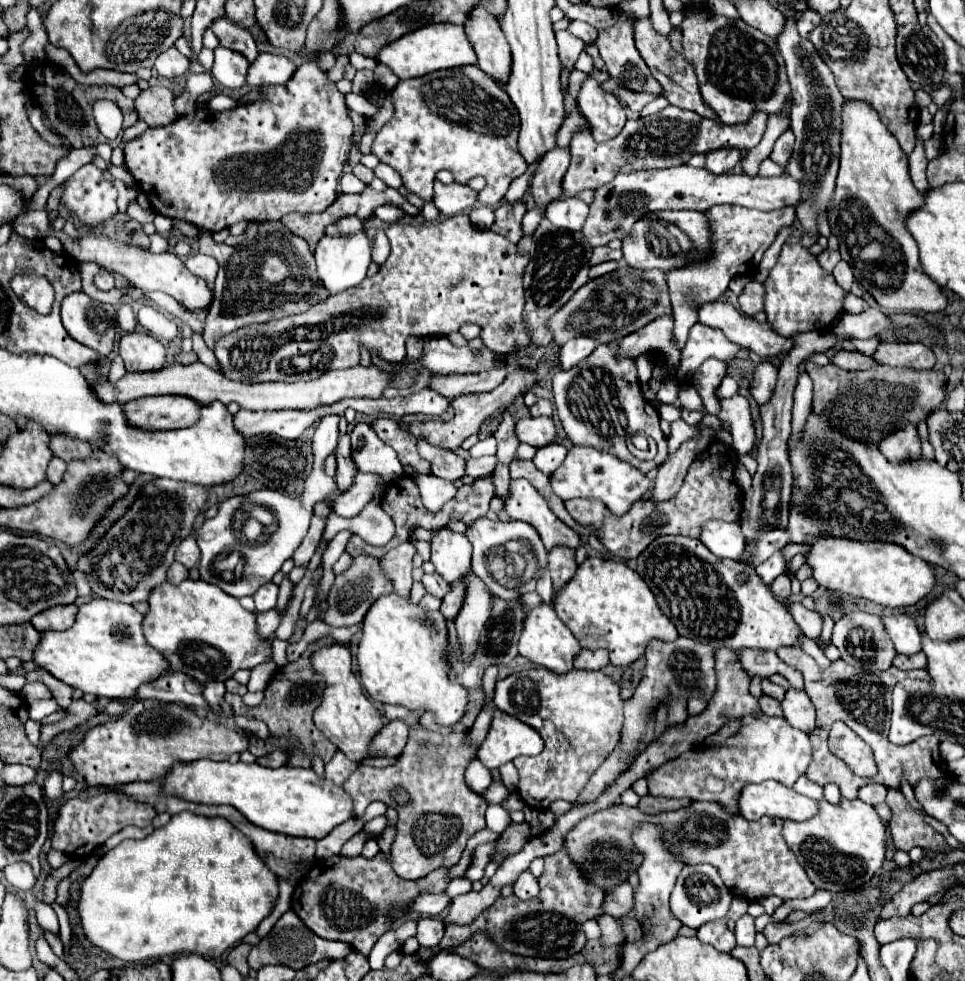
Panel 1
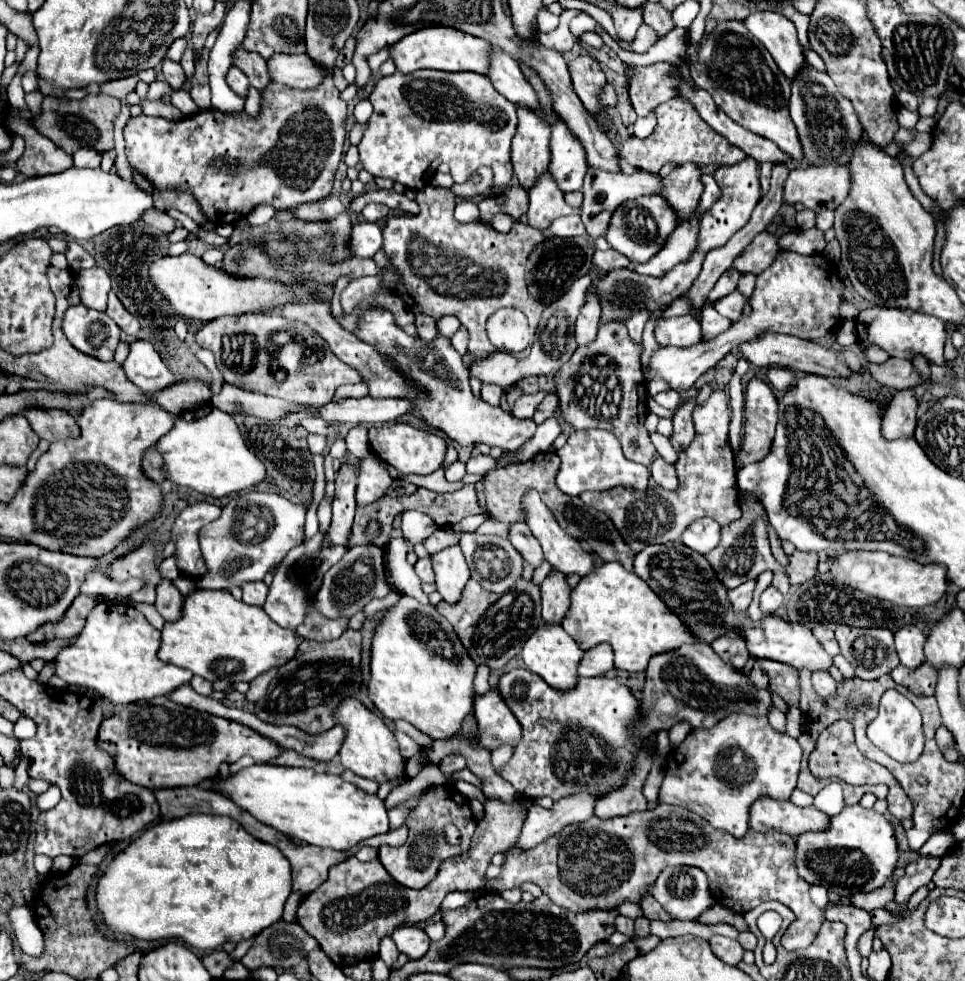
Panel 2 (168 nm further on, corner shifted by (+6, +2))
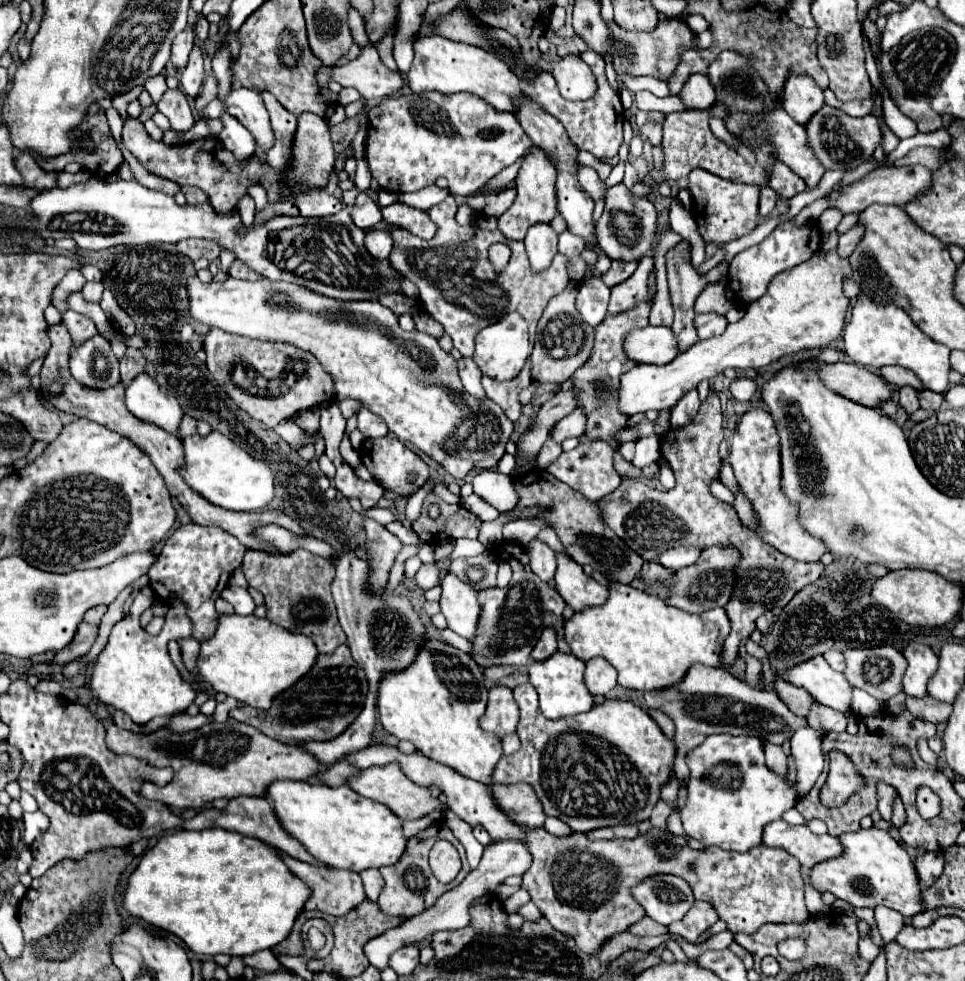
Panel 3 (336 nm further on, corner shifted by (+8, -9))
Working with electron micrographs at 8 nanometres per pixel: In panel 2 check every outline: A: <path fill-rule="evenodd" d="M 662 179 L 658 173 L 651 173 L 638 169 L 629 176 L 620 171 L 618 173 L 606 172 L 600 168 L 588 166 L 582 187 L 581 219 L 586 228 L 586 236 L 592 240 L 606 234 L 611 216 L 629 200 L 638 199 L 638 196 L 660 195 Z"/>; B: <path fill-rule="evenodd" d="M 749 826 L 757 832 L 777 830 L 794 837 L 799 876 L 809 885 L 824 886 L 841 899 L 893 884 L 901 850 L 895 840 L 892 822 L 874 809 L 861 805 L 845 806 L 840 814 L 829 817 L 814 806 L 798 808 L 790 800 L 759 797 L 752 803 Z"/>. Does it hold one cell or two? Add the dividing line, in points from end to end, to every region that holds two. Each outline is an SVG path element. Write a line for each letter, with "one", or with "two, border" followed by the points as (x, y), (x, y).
A: one
B: two, border (830, 817), (825, 831), (806, 831), (794, 837)

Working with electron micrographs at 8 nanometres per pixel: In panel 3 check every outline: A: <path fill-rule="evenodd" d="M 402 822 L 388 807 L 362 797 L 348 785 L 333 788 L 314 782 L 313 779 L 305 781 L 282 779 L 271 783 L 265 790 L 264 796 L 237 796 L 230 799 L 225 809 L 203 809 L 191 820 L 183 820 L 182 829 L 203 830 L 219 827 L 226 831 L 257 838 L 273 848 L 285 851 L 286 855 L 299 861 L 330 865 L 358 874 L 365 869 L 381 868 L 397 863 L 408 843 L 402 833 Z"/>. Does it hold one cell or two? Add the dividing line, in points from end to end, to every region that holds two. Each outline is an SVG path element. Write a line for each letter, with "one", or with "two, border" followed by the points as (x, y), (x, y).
A: two, border (263, 796), (268, 799), (272, 812), (281, 828), (320, 863)

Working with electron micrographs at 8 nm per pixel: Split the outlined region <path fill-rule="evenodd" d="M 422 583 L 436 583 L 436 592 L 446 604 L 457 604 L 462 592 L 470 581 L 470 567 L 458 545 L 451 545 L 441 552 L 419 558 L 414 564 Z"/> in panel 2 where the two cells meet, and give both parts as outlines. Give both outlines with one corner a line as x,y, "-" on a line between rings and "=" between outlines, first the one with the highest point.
451,545
432,555
432,567
436,576
436,592
446,604
457,604
470,581
470,567
458,545
=
432,555
425,558
419,558
417,563
414,564
414,569
422,583
436,583
436,576
432,567

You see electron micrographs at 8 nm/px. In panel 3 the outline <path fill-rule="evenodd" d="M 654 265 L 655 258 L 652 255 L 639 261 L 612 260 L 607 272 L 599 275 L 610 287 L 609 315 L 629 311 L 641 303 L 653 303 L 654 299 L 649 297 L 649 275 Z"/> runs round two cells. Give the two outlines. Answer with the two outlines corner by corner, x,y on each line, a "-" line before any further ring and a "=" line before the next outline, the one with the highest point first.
652,255
638,261
637,268
627,280
610,288
608,314
617,315
634,309
641,303
652,304
654,299
649,297
649,275
653,271
655,258
=
612,260
610,268
607,272
600,274
600,278
607,284
607,287
614,287
618,283
628,279
630,275
633,275
635,268
637,268
638,261
618,261

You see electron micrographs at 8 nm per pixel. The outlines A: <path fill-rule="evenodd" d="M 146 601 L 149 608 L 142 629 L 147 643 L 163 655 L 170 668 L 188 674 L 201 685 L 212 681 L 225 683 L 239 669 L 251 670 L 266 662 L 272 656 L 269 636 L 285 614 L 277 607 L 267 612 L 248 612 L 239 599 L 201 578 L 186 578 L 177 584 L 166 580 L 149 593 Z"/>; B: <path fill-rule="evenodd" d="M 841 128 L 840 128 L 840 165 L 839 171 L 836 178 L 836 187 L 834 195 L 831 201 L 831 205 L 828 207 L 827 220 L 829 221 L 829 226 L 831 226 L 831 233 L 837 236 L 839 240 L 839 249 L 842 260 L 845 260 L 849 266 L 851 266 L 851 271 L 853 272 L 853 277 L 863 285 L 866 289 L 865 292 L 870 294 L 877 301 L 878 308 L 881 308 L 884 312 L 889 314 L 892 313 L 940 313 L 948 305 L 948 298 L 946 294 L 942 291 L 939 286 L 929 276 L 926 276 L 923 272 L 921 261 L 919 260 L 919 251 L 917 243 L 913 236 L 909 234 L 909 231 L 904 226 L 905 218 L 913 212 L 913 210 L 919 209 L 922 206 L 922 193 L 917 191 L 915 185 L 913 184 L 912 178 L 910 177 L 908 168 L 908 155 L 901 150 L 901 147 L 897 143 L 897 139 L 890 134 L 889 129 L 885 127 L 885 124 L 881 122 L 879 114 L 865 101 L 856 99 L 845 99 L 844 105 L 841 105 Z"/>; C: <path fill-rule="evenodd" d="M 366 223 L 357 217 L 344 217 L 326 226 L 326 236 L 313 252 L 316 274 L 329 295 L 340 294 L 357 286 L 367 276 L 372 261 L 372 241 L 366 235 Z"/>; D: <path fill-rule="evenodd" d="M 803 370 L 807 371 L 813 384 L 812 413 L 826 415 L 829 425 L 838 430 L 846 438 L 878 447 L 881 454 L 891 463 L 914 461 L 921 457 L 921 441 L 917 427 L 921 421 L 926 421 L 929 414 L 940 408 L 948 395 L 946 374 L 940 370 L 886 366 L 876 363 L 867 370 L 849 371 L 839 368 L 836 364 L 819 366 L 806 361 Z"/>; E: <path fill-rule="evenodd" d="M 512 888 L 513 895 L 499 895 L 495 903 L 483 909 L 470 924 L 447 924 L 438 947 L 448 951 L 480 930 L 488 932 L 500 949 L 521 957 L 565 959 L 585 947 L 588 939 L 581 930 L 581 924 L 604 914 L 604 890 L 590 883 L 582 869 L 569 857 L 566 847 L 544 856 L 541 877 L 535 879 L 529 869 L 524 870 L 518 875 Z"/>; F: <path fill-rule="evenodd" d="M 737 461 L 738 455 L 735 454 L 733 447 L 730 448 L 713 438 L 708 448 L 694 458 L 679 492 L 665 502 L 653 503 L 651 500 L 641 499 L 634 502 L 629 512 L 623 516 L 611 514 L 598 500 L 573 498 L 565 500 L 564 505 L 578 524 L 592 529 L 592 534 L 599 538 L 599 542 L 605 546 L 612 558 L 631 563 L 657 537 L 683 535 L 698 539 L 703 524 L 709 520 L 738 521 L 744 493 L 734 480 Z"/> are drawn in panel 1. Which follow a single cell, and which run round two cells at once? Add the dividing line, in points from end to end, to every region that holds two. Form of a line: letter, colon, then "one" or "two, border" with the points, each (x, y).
A: two, border (256, 613), (256, 632), (262, 638), (267, 639)
B: one
C: two, border (364, 228), (351, 234), (326, 235)
D: two, border (916, 427), (911, 424), (905, 425), (884, 437), (878, 443), (878, 446)
E: two, border (538, 879), (539, 890), (535, 897), (527, 900), (514, 894)
F: one

